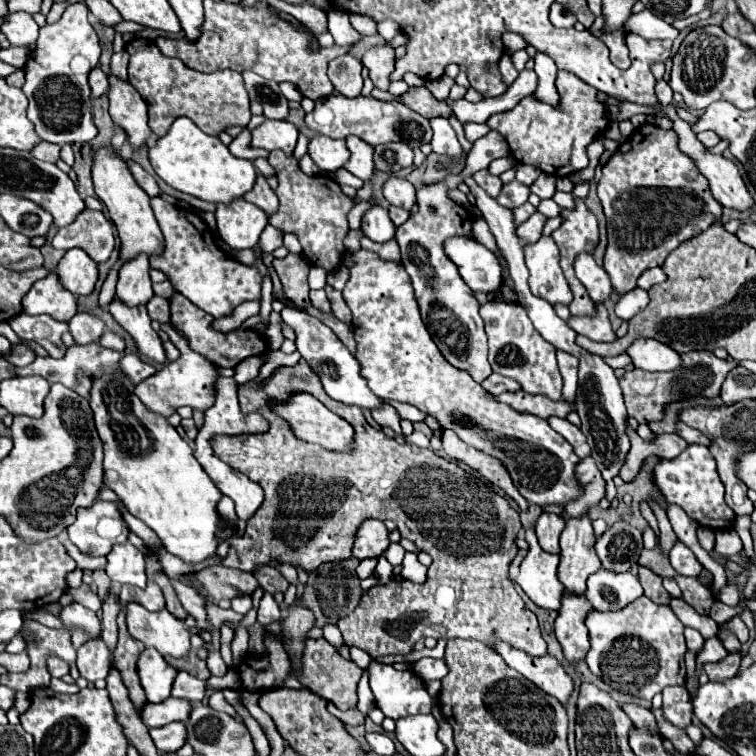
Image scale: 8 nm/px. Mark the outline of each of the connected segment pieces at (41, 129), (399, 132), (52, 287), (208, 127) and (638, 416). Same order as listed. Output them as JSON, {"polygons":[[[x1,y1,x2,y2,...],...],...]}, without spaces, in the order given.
{"polygons":[[[83,2,69,4,57,24,45,24,39,30,37,38,37,50,31,52,27,64,25,64,25,86,21,88,29,100,27,118,35,122,35,132,41,140,53,142,53,144,75,144,75,142,89,142,97,136,97,128,91,118,91,90,87,84,89,72,99,64,99,38,95,30,91,28,89,20,89,8]],[[331,94,315,102,315,110,305,116,305,124,311,130,321,132,329,138,347,138,355,134,361,140,369,142,371,146,387,144,387,142,407,142,411,148,415,148,429,142,429,120,409,110,397,100,381,102,381,100,365,98,365,96,349,100,341,94]],[[51,270,45,278,35,282,23,298,25,314,49,314,57,320,71,320,77,314,77,298,61,284,57,272]],[[143,38,129,42,125,50,129,52,129,84,141,94,141,98,147,100,149,126,159,138,169,132,173,120,179,116,191,118,209,136,219,136,229,126,245,128,249,124,249,96,239,72,197,72,177,58,163,56,153,42,147,42]],[[699,350,699,352,687,352,681,356,683,364,677,370,671,372,645,372,645,370,633,370,627,372,619,384,625,394,625,406,629,416,633,416,639,424,649,424,653,420,663,418,663,406,673,400,683,400,689,396,707,396,715,398,721,390,723,380,727,378,729,370,735,368,738,362,732,359,717,358,713,352]]]}

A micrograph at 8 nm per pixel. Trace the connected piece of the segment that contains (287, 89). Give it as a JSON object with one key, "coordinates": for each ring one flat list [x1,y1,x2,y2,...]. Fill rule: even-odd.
{"coordinates":[[282,82,279,84,281,94,289,101,300,102,303,99,303,95,297,90,297,88,288,82]]}

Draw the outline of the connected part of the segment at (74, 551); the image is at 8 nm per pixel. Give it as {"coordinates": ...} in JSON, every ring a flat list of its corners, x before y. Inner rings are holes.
{"coordinates":[[69,539,64,540,63,545,67,553,75,560,77,567,81,569,95,570,100,567,105,567,107,560,105,556,89,556,87,554,81,553,78,548,72,544]]}

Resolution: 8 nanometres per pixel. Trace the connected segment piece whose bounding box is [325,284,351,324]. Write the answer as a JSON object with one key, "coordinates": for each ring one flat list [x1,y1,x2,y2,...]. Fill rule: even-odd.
{"coordinates":[[325,284,325,292,327,292,327,298,331,302,331,308,333,308,333,314,337,320,345,322,345,324,351,324,351,310,347,308,345,300,343,300,343,294,335,288,331,288,329,284]]}

